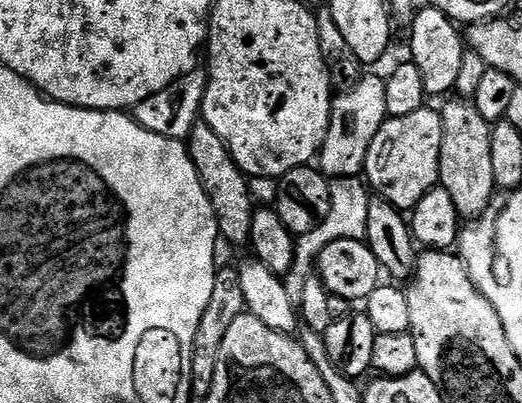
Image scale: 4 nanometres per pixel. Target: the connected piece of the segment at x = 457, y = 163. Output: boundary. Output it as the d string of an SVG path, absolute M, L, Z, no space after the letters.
M449 98L442 104L445 105L439 108L443 122L443 146L439 158L440 187L451 194L455 210L459 210L462 218L481 216L488 210L489 199L497 188L495 174L491 171L492 127L468 99Z

